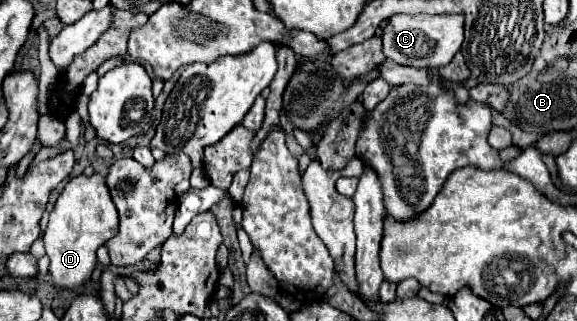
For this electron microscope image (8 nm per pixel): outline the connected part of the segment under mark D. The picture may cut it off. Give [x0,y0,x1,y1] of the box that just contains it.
[44,175,118,289]

